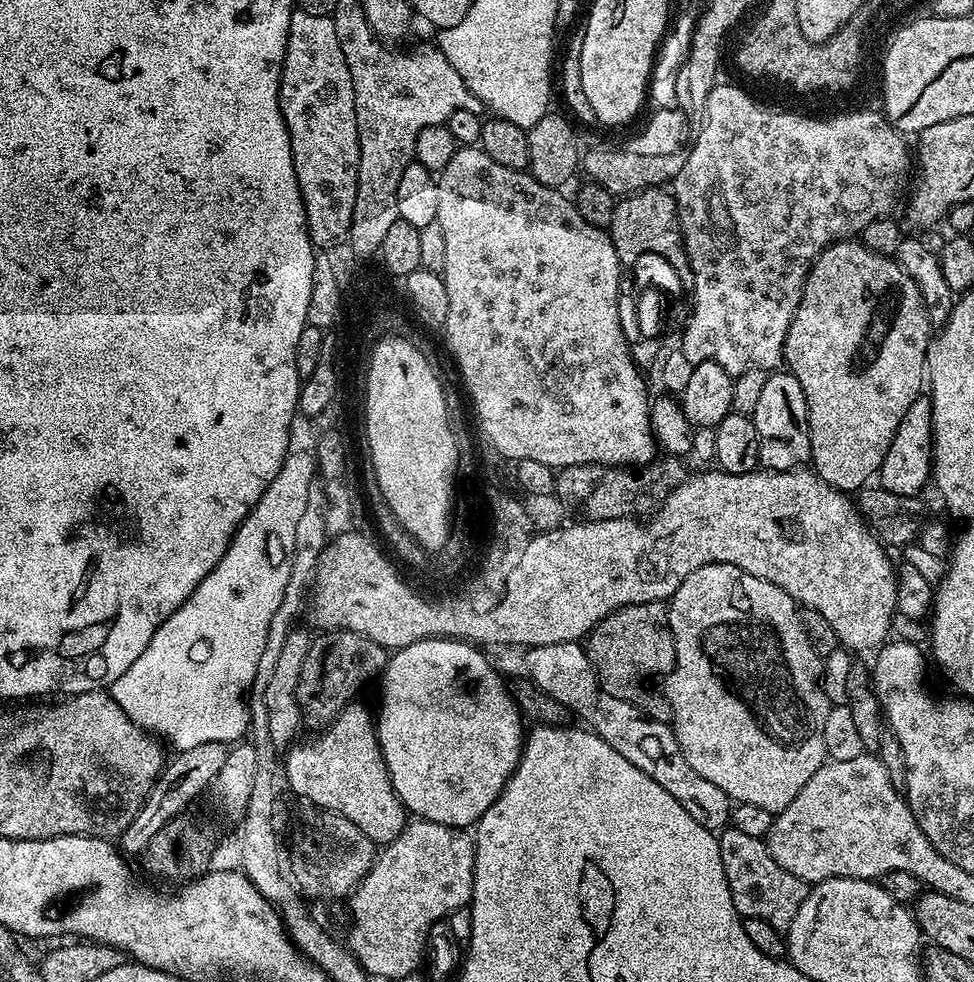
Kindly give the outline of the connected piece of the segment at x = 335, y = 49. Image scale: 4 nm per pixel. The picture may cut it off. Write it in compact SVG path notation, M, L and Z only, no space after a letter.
M299 10L293 11L290 18L290 30L288 31L288 41L286 42L284 65L280 71L280 109L282 110L282 118L286 122L286 130L290 134L290 150L292 151L292 161L294 162L294 174L298 182L300 197L304 203L308 237L312 239L313 249L328 250L324 248L336 248L339 244L343 245L350 234L354 202L358 194L360 139L358 138L358 122L356 121L356 107L354 106L354 86L350 78L350 70L346 66L346 58L342 55L342 46L338 46L338 33L334 31L334 22L331 15L319 16L318 14L308 14Z

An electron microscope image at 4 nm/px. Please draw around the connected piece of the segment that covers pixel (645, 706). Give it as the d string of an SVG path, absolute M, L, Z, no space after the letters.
M665 601L631 604L611 612L588 633L586 647L605 692L630 702L654 720L671 721L672 707L664 696L662 681L672 673L676 651Z

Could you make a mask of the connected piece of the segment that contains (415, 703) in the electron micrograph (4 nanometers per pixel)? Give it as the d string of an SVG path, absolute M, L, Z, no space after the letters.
M433 638L431 640L419 640L405 648L397 648L388 657L388 664L384 667L379 677L380 684L380 716L375 717L376 736L379 738L380 749L384 755L384 761L390 774L390 782L398 794L398 798L404 804L405 809L413 817L430 822L438 822L442 826L451 828L471 829L490 810L490 806L498 797L500 791L506 786L506 782L514 774L514 770L520 765L520 754L526 739L526 728L520 725L522 713L512 698L509 685L504 685L502 677L496 673L496 668L488 664L479 647L462 640L449 640L447 638Z

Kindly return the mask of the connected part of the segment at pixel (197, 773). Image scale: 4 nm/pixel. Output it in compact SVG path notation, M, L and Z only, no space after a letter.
M206 742L199 746L191 747L184 752L179 751L176 758L165 765L159 779L152 785L148 797L138 810L134 822L126 826L126 830L118 837L118 847L125 857L139 857L150 846L150 838L166 826L176 816L183 816L188 808L200 795L211 787L215 776L220 772L226 762L230 748L226 742Z

